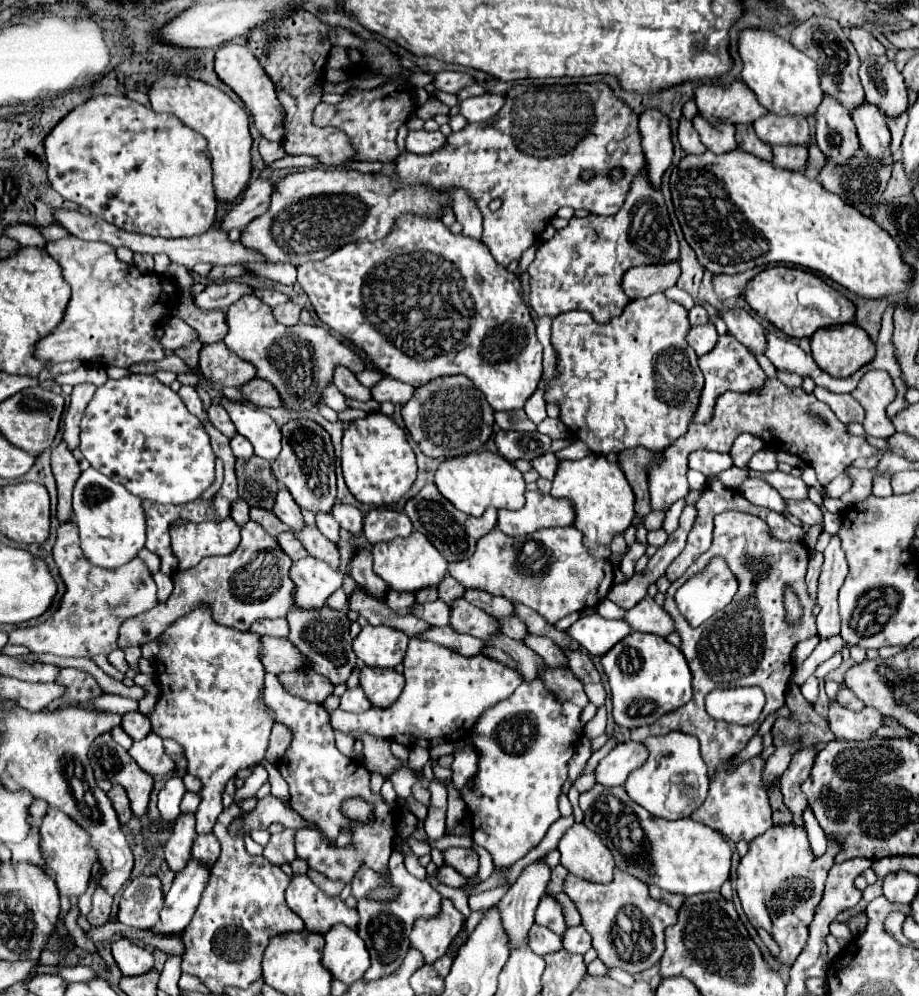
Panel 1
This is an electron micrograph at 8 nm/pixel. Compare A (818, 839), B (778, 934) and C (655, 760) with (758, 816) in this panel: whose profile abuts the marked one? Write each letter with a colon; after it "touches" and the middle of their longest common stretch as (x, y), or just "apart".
A: apart
B: touches (761, 834)
C: touches (704, 799)

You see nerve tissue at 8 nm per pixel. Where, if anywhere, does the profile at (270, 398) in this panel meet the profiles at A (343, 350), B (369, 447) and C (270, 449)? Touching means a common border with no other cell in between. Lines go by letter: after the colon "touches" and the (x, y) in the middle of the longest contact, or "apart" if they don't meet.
A: touches (272, 386)
B: apart
C: touches (254, 405)

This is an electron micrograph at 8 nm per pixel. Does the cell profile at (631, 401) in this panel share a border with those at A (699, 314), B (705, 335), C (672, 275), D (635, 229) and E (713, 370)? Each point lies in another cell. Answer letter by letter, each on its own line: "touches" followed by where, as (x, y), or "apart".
A: touches (688, 319)
B: touches (689, 344)
C: touches (647, 296)
D: touches (591, 314)
E: touches (701, 390)

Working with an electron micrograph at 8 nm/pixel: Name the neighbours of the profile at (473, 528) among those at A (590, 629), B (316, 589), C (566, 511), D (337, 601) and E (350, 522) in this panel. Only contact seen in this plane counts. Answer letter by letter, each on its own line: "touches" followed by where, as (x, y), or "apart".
A: apart
B: apart
C: touches (496, 517)
D: apart
E: apart

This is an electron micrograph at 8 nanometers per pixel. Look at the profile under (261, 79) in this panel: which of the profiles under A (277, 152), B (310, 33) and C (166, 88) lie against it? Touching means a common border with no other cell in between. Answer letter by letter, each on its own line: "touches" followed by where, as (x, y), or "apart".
A: touches (271, 141)
B: touches (273, 85)
C: touches (246, 109)

